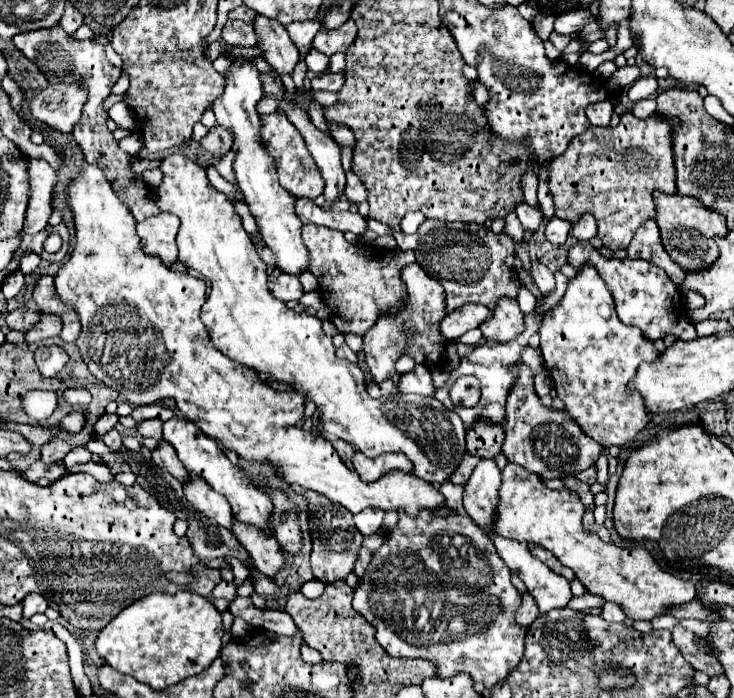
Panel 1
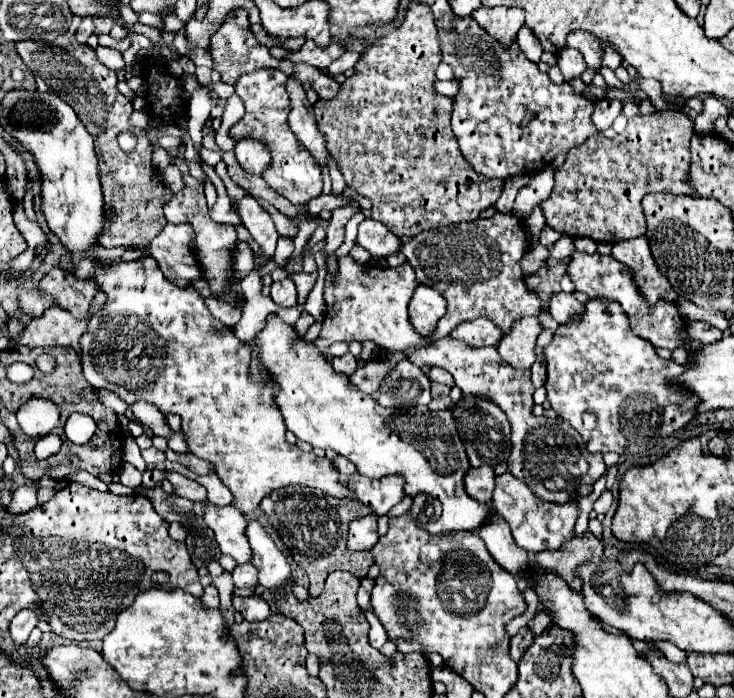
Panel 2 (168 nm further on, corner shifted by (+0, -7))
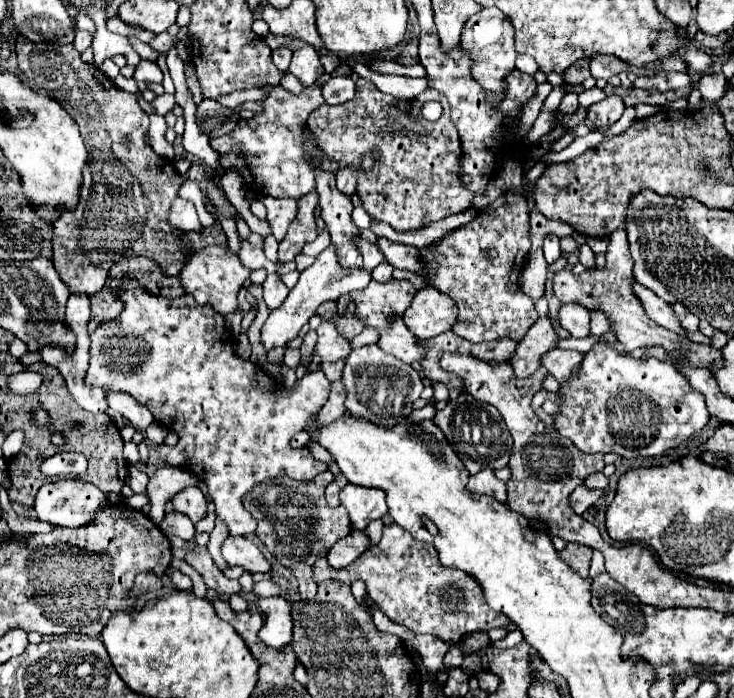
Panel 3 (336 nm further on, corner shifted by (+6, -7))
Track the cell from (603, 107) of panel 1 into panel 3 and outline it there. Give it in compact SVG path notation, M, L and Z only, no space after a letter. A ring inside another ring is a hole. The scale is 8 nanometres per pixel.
M610 95L600 103L588 107L588 119L598 127L608 127L620 119L624 111L624 101L618 95Z

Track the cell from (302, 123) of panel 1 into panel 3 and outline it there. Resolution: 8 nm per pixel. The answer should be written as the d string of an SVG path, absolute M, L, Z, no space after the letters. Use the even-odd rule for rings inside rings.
M330 243L316 257L316 261L308 269L302 271L296 287L290 291L286 301L268 315L268 319L266 319L264 327L262 327L262 343L264 343L266 351L270 351L272 347L284 347L288 341L298 337L298 331L316 313L320 303L334 301L340 295L346 295L346 293L350 293L354 289L364 289L370 283L370 279L372 279L370 271L366 271L366 269L346 269L346 267L342 267L338 263L338 255L334 253L334 243Z

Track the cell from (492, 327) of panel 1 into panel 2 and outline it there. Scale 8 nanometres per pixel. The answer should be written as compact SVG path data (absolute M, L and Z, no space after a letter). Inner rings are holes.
M524 317L516 321L516 327L512 327L512 333L504 335L500 341L498 353L500 357L512 365L514 369L530 369L536 361L536 339L542 333L542 325L538 317Z

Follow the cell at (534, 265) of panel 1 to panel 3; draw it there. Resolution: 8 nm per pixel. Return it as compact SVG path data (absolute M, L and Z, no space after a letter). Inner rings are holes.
M562 303L558 311L558 321L572 337L590 335L590 311L586 307L578 307L574 303Z

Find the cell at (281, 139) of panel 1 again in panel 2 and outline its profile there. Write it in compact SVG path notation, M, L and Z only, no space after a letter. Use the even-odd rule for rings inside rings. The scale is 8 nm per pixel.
M256 71L252 75L244 75L240 83L236 83L236 95L244 101L246 113L244 117L232 125L230 133L234 139L256 139L262 141L270 149L270 167L264 171L264 181L278 193L290 199L290 203L308 203L312 197L322 193L322 171L316 167L314 159L300 147L298 139L292 135L288 127L290 113L290 97L286 93L288 77L282 71Z

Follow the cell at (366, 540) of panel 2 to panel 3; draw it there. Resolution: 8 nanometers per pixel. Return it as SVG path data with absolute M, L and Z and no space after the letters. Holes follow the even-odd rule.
M350 531L350 535L342 537L334 547L328 551L326 559L334 569L348 567L356 557L360 557L370 547L370 539L364 531Z

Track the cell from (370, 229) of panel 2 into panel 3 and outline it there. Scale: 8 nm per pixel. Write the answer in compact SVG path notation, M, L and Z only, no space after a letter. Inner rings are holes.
M378 237L376 247L380 249L380 253L384 255L384 259L398 269L408 269L412 273L422 273L422 263L418 259L418 249L410 247L410 245L402 245L402 243L394 243L390 239Z

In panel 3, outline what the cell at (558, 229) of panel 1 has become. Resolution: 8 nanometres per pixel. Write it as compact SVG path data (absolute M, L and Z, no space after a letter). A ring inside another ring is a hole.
M546 235L544 239L544 257L548 263L554 263L560 257L560 237Z

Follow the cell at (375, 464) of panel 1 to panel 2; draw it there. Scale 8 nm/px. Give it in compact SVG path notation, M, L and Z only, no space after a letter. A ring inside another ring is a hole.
M354 473L348 481L348 489L356 495L356 499L370 507L374 515L386 515L396 503L404 497L404 479L400 475L388 479L364 479L364 475Z

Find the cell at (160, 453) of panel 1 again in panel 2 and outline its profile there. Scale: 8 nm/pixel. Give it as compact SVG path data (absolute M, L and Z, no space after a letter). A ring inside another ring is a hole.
M166 471L166 479L174 485L176 495L180 495L180 497L192 501L192 503L206 499L206 489L200 483L190 481L190 479L182 477L180 473L168 473L168 471Z

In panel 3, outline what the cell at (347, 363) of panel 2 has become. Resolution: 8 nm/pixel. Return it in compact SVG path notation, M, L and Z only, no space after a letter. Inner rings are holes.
M334 361L334 363L322 363L320 369L324 371L324 375L328 377L328 381L338 381L342 379L342 367L344 367L344 361Z

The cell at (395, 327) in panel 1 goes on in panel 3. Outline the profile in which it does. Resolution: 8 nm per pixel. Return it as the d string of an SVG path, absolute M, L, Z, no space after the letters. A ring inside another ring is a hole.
M428 285L416 293L412 305L404 311L406 327L418 339L430 339L450 329L456 315L454 301Z

